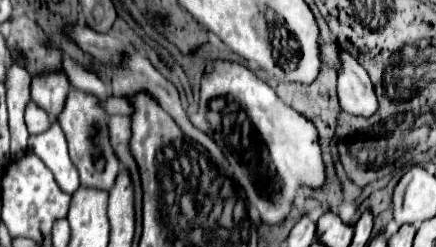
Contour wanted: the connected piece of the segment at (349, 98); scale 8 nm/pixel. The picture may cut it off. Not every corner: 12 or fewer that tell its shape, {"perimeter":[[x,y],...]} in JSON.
{"perimeter":[[338,49],[338,99],[344,111],[378,109],[364,67]]}

